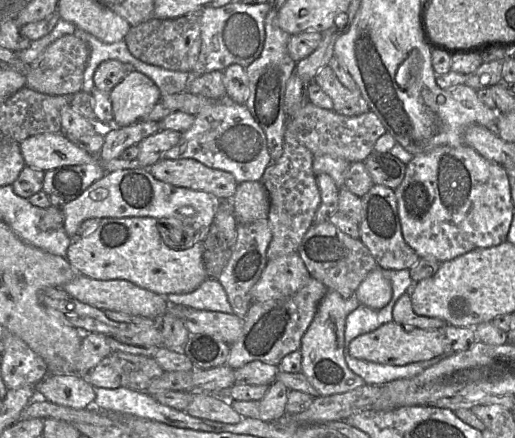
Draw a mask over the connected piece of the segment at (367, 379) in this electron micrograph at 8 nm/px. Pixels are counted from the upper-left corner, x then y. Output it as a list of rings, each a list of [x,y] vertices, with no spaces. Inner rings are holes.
[[[344,347],[344,357],[349,369],[359,375],[367,385],[375,386],[381,386],[393,380],[417,376],[425,369],[437,364],[450,354],[452,354],[452,352],[447,350],[445,353],[436,356],[438,358],[434,357],[435,359],[432,358],[433,360],[430,361],[424,360],[395,366],[354,358],[346,351],[346,347]]]

